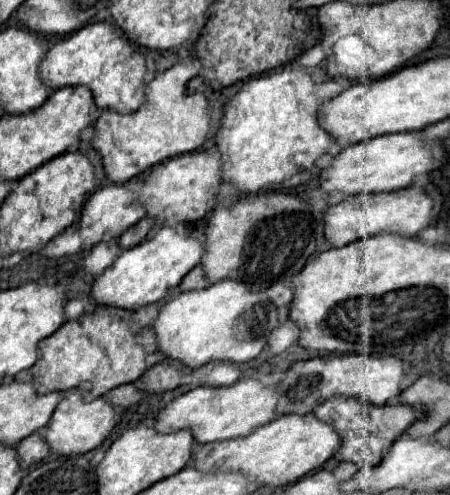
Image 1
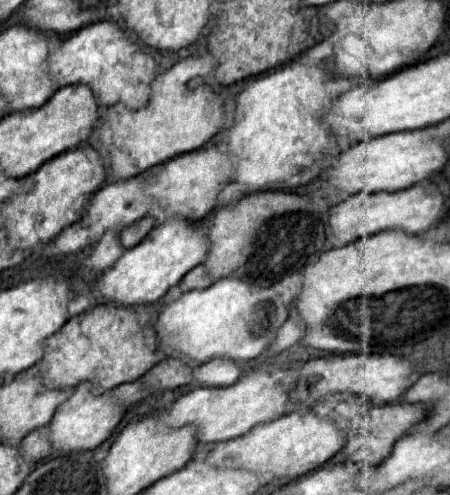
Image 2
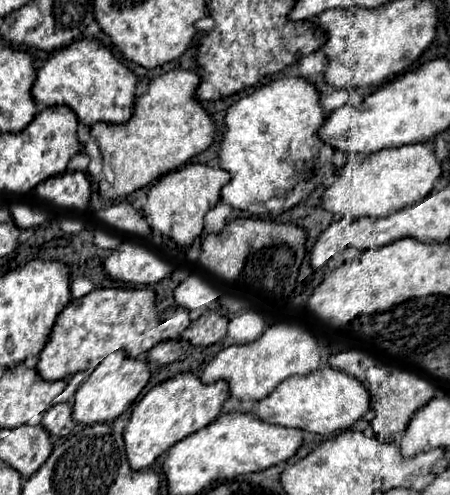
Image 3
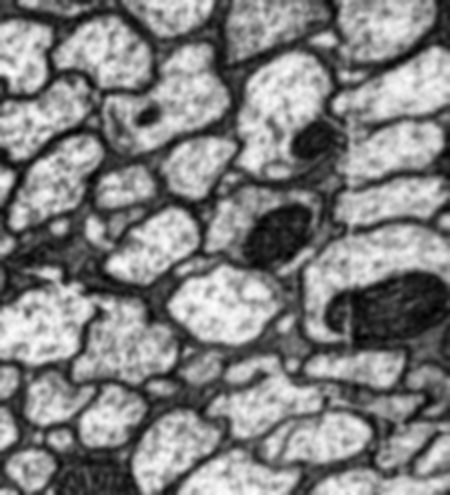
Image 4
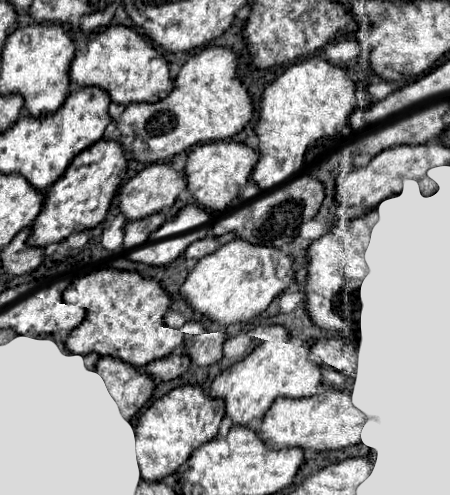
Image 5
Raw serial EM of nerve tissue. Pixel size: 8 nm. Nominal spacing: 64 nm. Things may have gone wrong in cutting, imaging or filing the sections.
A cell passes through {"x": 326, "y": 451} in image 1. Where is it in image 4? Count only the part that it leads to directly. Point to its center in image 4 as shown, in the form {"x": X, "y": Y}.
{"x": 321, "y": 441}

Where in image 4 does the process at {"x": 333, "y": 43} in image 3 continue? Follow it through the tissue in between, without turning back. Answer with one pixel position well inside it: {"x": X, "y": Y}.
{"x": 377, "y": 27}

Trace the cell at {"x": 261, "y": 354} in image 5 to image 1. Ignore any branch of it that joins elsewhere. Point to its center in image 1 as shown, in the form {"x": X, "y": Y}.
{"x": 212, "y": 413}

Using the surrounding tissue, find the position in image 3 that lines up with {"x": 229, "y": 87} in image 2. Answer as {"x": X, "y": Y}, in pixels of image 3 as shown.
{"x": 206, "y": 107}

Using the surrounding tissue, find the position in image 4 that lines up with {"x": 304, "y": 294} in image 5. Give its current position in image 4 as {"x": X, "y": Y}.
{"x": 307, "y": 312}

